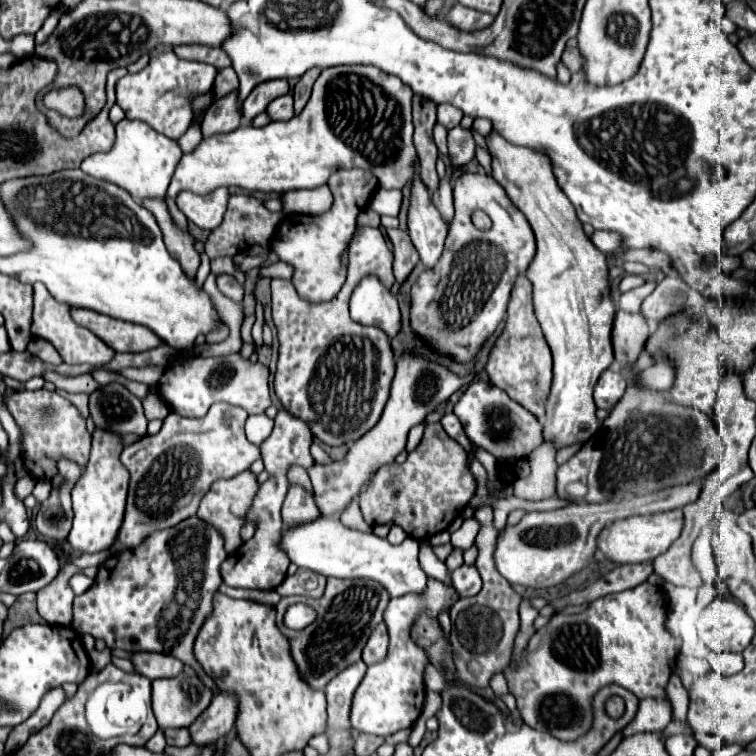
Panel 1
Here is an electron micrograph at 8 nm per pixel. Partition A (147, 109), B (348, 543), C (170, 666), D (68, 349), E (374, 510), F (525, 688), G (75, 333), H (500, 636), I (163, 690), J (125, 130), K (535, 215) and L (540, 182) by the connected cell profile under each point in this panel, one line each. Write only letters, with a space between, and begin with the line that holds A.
A
B
C
D G
E
F
H
I
J
K L

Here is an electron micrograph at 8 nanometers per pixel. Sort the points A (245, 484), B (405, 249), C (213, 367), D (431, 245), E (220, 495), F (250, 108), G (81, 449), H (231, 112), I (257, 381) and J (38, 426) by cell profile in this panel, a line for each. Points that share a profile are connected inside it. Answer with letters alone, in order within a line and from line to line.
A E
B
C I
D
F
G J
H

